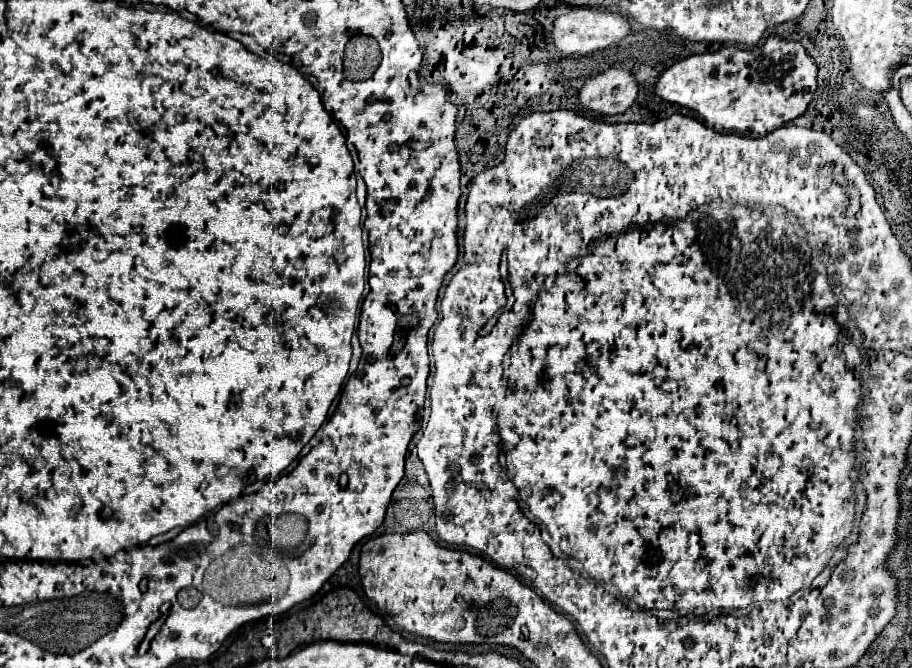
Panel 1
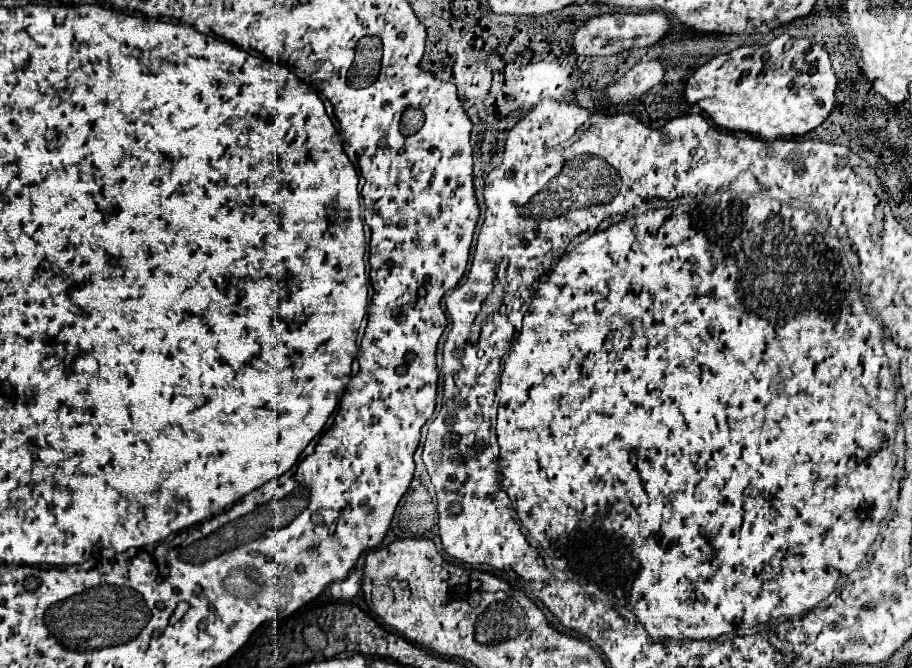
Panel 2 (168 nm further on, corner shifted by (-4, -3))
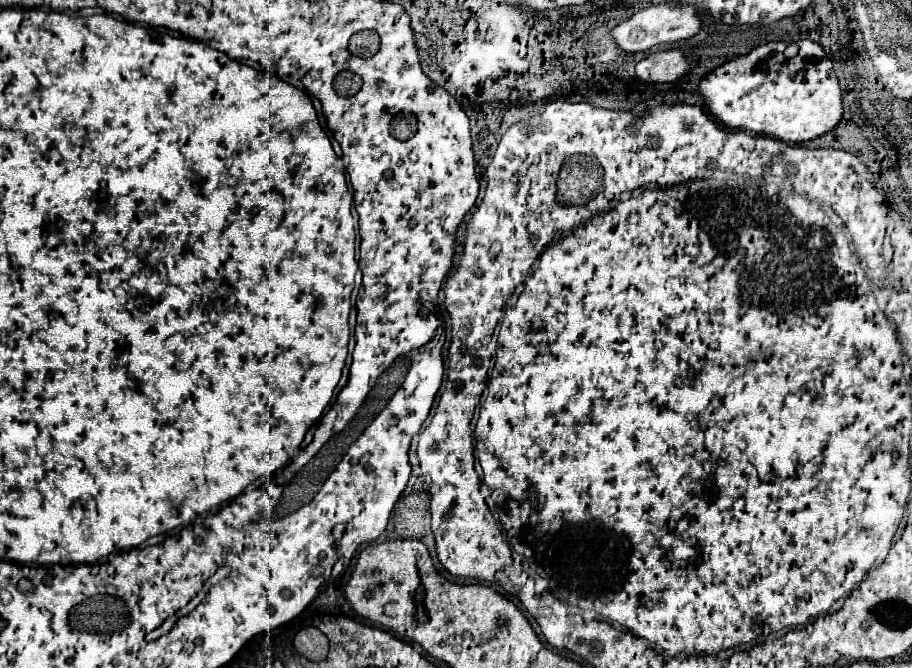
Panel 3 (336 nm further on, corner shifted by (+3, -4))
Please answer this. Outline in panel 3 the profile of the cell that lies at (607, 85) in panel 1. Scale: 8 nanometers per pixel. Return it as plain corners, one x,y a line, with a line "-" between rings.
659,51
635,65
635,73
645,83
669,83
689,73
689,63
679,51

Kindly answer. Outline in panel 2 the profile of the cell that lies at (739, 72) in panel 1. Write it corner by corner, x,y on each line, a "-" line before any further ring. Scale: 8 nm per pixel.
784,36
774,38
770,44
752,44
736,48
730,54
716,56
714,60
700,66
686,84
686,98
688,102
706,112
710,120
726,130
734,132
750,132
762,140
778,140
778,138
794,138
804,136
818,128
828,114
836,106
836,86
838,78
832,70
828,52
812,42
812,40
796,40
792,50
784,54

